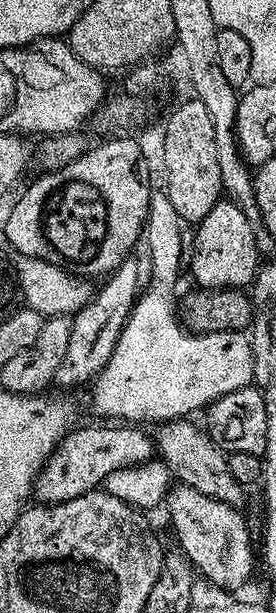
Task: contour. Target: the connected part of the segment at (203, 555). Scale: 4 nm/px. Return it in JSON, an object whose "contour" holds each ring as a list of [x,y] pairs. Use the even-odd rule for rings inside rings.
{"contour":[[[178,483],[167,493],[164,509],[170,512],[170,525],[178,536],[177,548],[186,554],[190,564],[201,576],[203,573],[218,589],[242,589],[249,583],[250,576],[254,573],[254,561],[256,565],[256,551],[250,547],[250,529],[235,506],[222,503],[220,499],[212,499],[203,492],[196,491],[196,487]]]}

